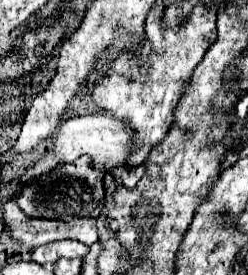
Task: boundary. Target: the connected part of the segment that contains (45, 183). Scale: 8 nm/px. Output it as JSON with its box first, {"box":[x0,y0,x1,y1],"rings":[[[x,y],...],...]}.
{"box":[16,155,106,221],"rings":[[[82,155],[74,163],[64,163],[54,171],[40,175],[32,187],[24,187],[24,191],[16,201],[30,217],[70,221],[72,217],[90,215],[104,201],[104,195],[106,195],[106,189],[104,189],[102,177],[96,173],[92,159]]]}

